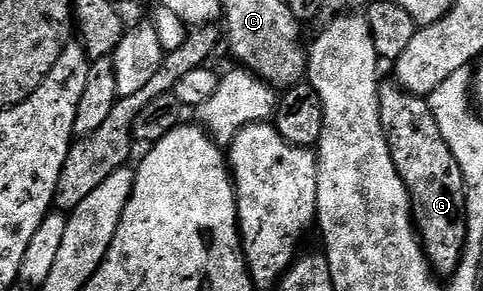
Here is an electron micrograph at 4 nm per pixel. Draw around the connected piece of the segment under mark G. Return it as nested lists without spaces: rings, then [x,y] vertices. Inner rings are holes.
[[[392,82],[392,84],[384,83],[380,87],[379,98],[387,149],[391,151],[393,166],[397,166],[397,174],[405,182],[407,192],[411,196],[413,219],[425,255],[436,269],[443,268],[446,264],[455,266],[460,261],[461,249],[467,238],[467,184],[463,181],[461,166],[453,150],[442,137],[437,118],[434,117],[433,110],[424,97],[415,96],[398,83]]]

